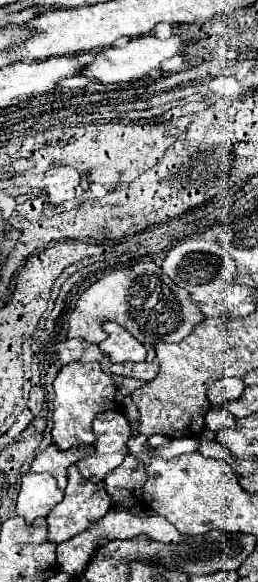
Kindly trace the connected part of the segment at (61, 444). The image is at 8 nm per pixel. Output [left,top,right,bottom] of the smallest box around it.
[52,362,142,450]

